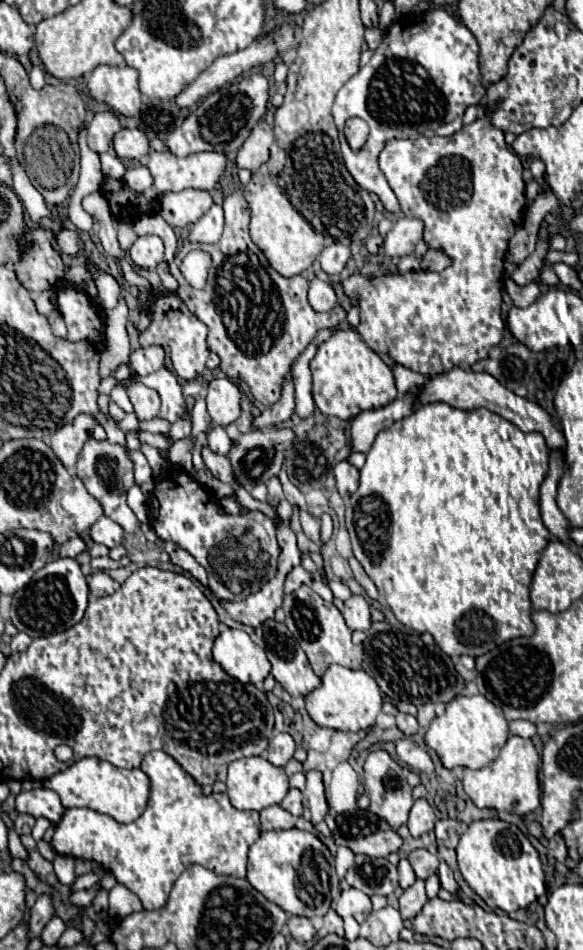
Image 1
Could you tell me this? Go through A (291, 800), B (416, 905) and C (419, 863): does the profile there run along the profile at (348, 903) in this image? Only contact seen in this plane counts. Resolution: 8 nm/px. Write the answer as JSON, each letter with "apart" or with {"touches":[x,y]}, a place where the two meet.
{"A":"apart","B":"apart","C":"apart"}

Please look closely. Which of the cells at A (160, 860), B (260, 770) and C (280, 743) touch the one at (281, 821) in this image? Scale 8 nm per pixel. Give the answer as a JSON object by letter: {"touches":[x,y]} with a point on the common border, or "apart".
{"A":{"touches":[259,821]},"B":{"touches":[269,806]},"C":"apart"}

